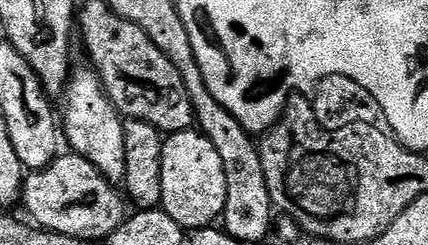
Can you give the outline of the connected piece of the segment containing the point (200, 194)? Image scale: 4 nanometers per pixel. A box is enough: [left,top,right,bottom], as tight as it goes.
[161,130,225,229]

